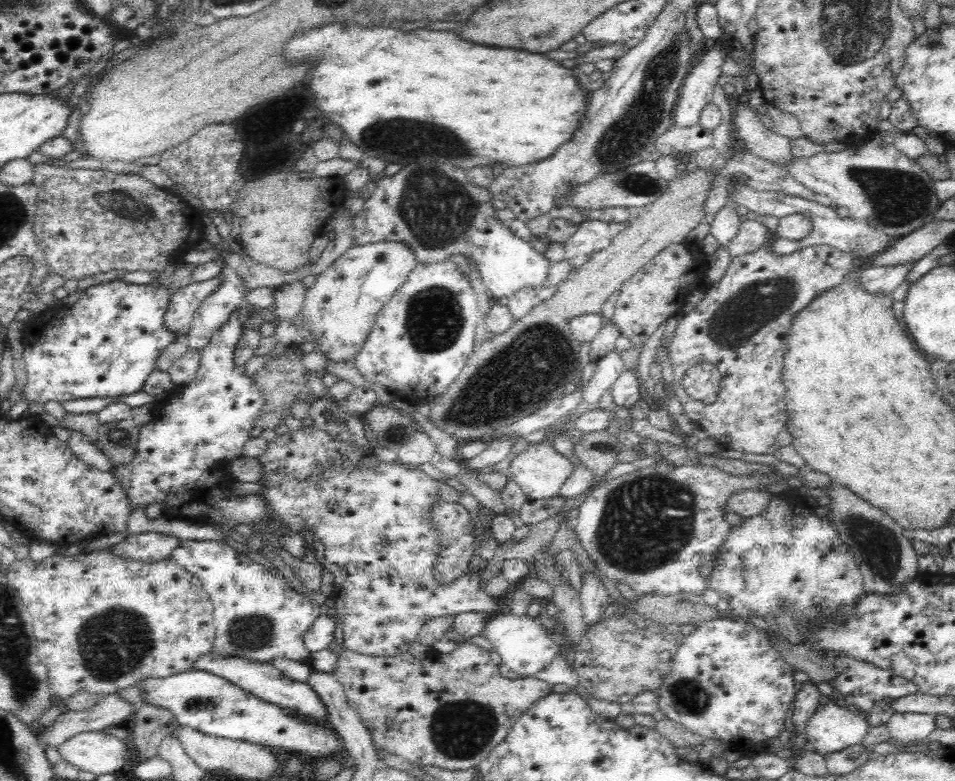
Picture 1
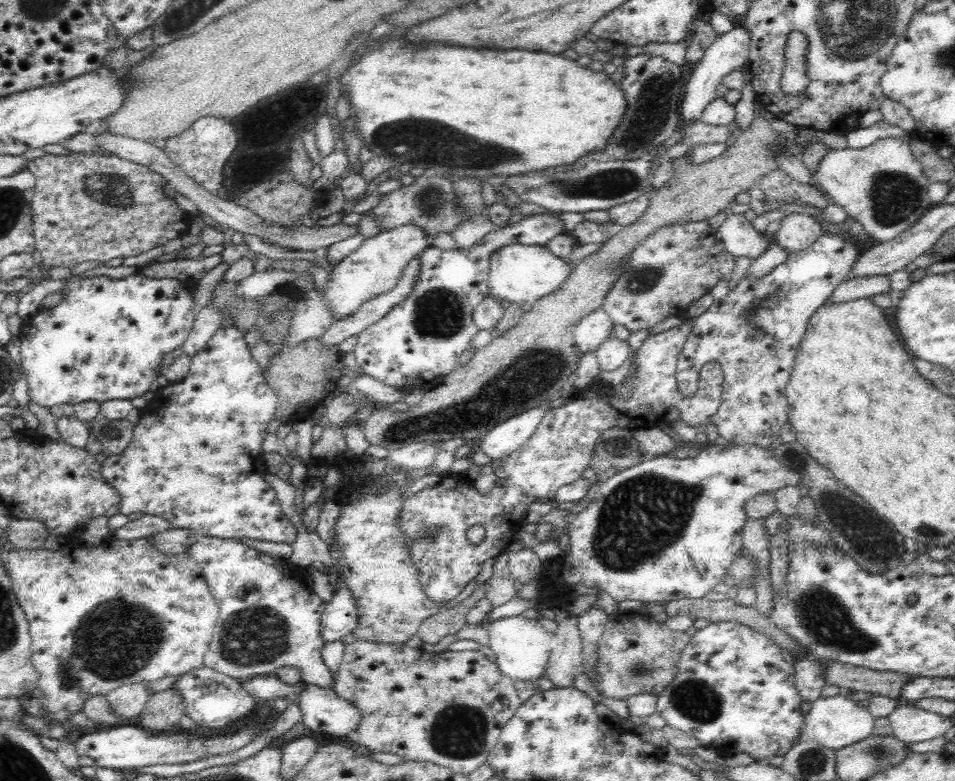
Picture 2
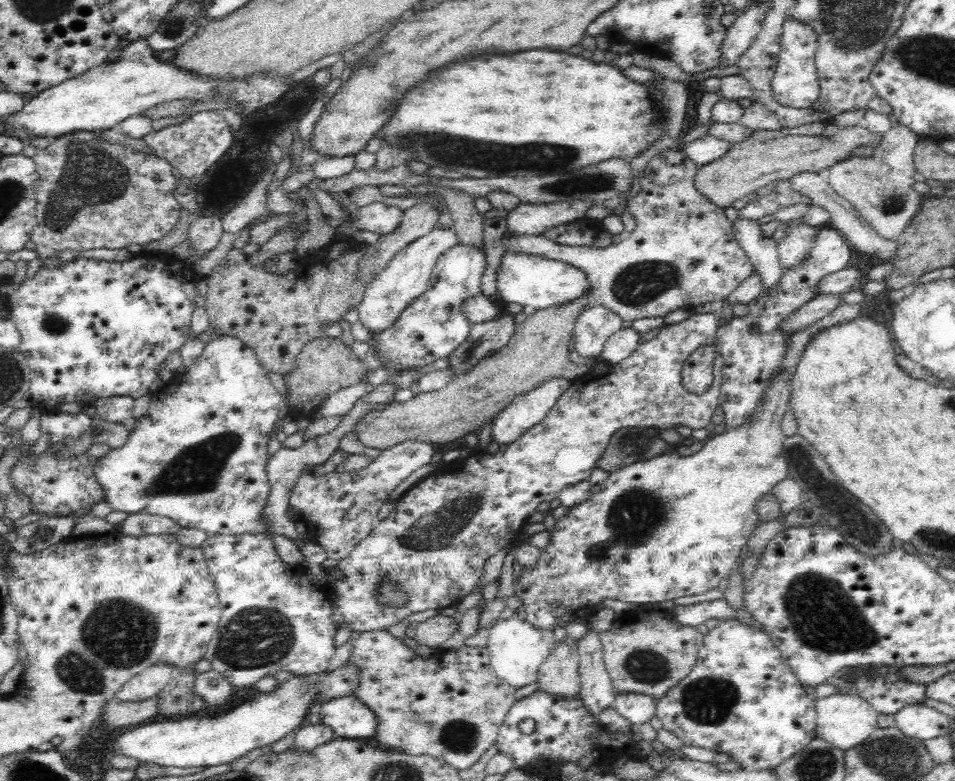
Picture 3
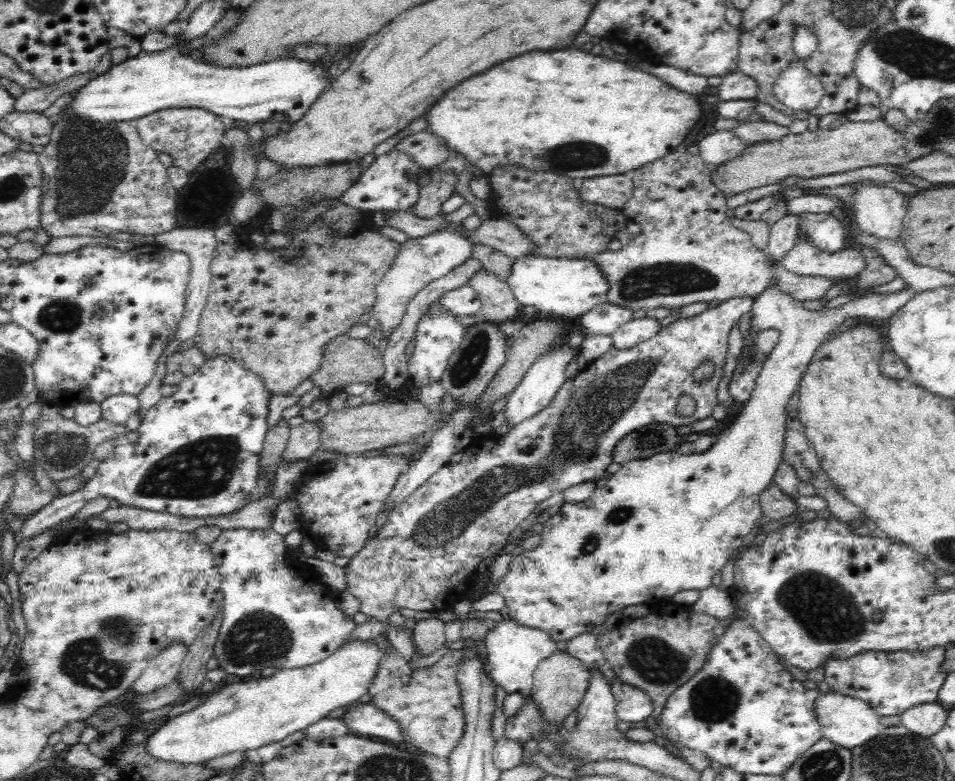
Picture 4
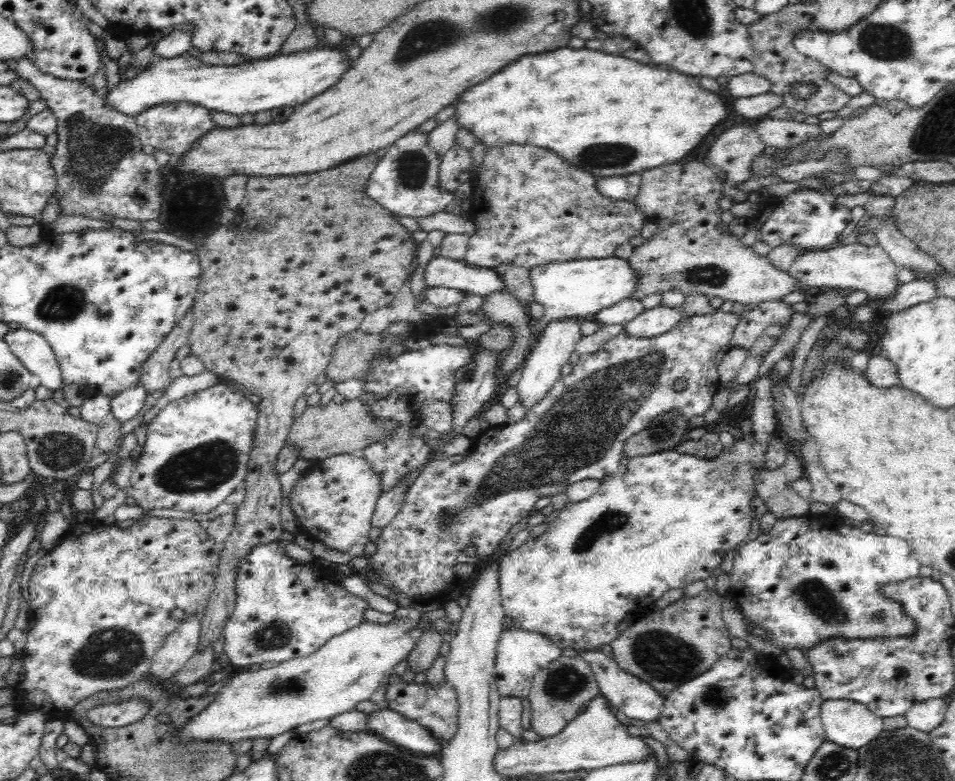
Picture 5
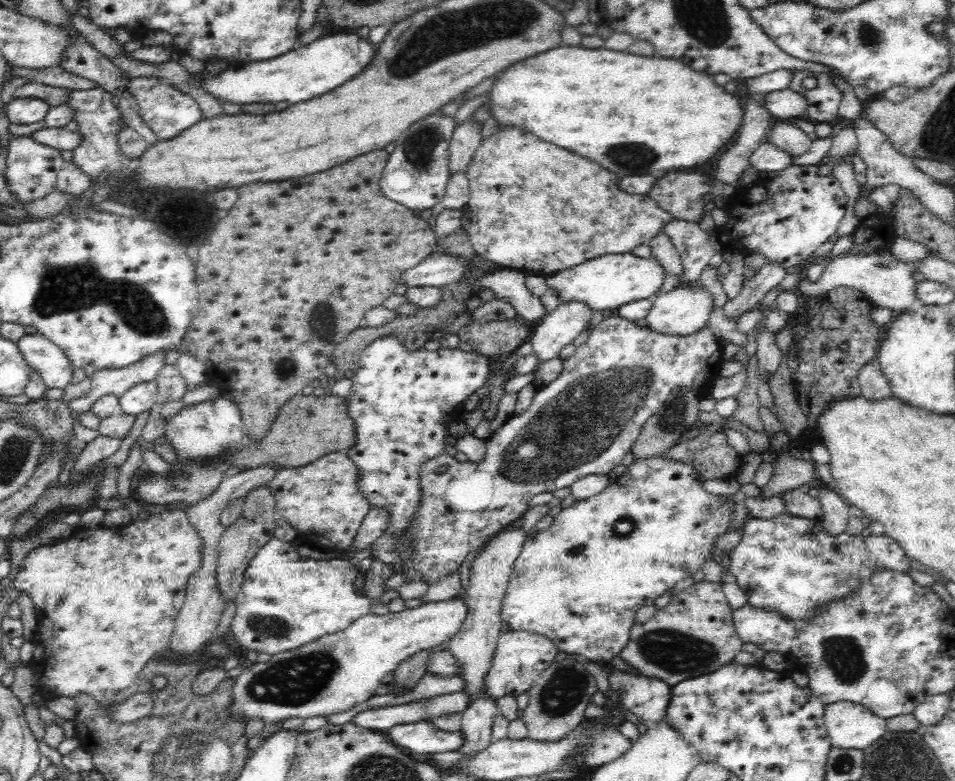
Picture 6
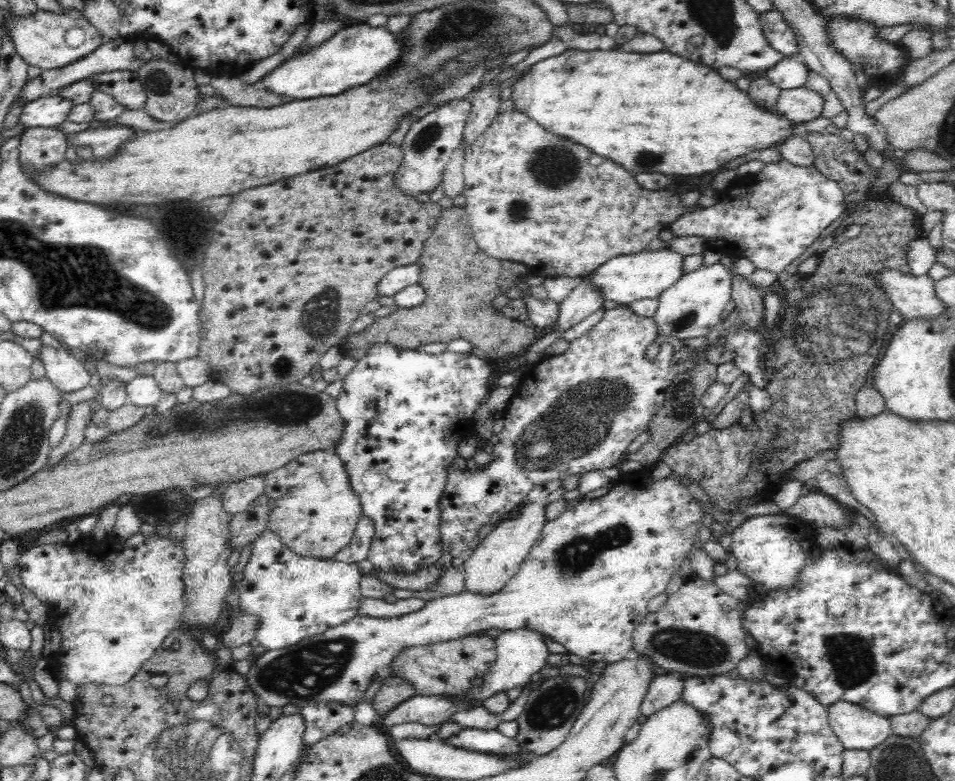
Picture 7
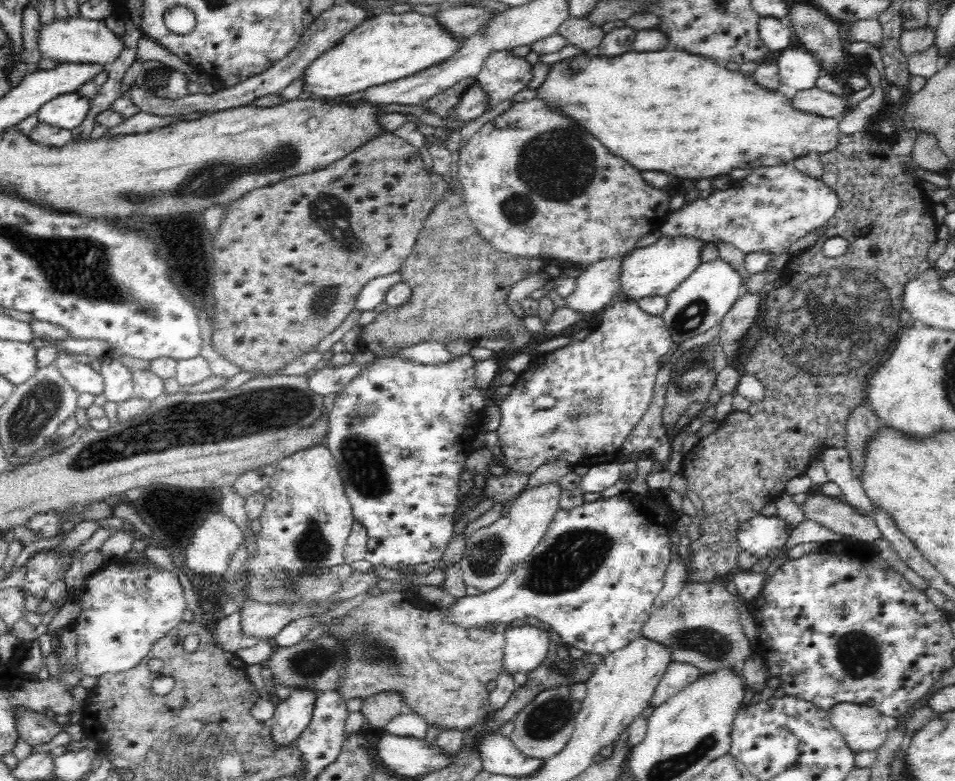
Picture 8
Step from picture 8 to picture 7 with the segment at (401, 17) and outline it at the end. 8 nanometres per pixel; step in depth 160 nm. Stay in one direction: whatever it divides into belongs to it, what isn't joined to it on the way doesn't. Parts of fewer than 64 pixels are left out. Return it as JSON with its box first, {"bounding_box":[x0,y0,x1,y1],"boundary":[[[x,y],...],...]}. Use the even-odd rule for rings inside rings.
{"bounding_box":[258,23,402,100],"boundary":[[[362,23],[352,25],[338,30],[334,36],[324,40],[320,46],[312,46],[310,50],[295,53],[291,58],[284,60],[280,65],[262,76],[258,82],[260,86],[267,91],[274,92],[278,96],[292,96],[294,100],[308,100],[320,96],[336,96],[352,86],[366,84],[372,78],[380,74],[380,70],[388,67],[388,64],[396,62],[402,50],[402,43],[398,41],[396,33],[391,34],[384,26],[370,27]]]}

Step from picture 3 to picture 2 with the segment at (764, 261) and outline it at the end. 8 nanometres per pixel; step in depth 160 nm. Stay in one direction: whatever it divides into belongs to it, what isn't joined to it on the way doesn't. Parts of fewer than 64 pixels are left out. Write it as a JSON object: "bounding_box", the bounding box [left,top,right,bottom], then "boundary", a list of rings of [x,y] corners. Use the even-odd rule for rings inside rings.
{"bounding_box":[715,212,771,259],"boundary":[[[727,212],[726,220],[715,233],[724,250],[734,257],[756,259],[771,244],[769,235],[759,236],[743,214]]]}

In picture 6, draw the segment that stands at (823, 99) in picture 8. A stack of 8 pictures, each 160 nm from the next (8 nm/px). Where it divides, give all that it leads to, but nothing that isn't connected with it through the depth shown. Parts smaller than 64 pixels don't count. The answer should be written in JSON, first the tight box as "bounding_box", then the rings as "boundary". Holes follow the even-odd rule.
{"bounding_box":[760,88,806,120],"boundary":[[[790,88],[765,94],[760,101],[775,120],[806,118],[806,99]]]}

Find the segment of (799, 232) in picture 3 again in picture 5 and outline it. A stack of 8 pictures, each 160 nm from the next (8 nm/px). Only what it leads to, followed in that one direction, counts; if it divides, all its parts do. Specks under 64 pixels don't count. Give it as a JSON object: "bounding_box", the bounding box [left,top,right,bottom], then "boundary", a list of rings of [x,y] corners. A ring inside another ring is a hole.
{"bounding_box":[788,242,900,300],"boundary":[[[841,242],[830,249],[807,251],[796,257],[788,274],[793,276],[799,286],[804,288],[850,288],[851,290],[864,290],[867,296],[886,300],[890,298],[900,285],[896,279],[896,265],[887,256],[887,253],[878,246],[864,246],[864,244]]]}

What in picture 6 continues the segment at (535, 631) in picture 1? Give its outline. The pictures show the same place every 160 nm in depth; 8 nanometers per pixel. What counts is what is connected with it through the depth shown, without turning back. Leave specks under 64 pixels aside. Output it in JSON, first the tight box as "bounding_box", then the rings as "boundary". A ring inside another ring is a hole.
{"bounding_box":[486,631,559,700],"boundary":[[[526,631],[502,633],[497,640],[494,660],[486,678],[486,693],[494,700],[528,693],[542,672],[555,662],[559,652],[559,648],[547,636]]]}

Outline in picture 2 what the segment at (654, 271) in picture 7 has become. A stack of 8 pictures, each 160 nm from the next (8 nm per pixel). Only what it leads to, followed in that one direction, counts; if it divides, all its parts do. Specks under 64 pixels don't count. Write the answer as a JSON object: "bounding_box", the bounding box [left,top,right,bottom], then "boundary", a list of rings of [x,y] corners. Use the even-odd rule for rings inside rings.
{"bounding_box":[488,243,571,305],"boundary":[[[517,243],[502,246],[489,257],[488,294],[497,300],[517,302],[520,305],[524,305],[525,302],[535,303],[542,296],[554,292],[568,278],[570,270],[571,267],[568,267],[562,259],[553,256],[547,246],[527,246]]]}

